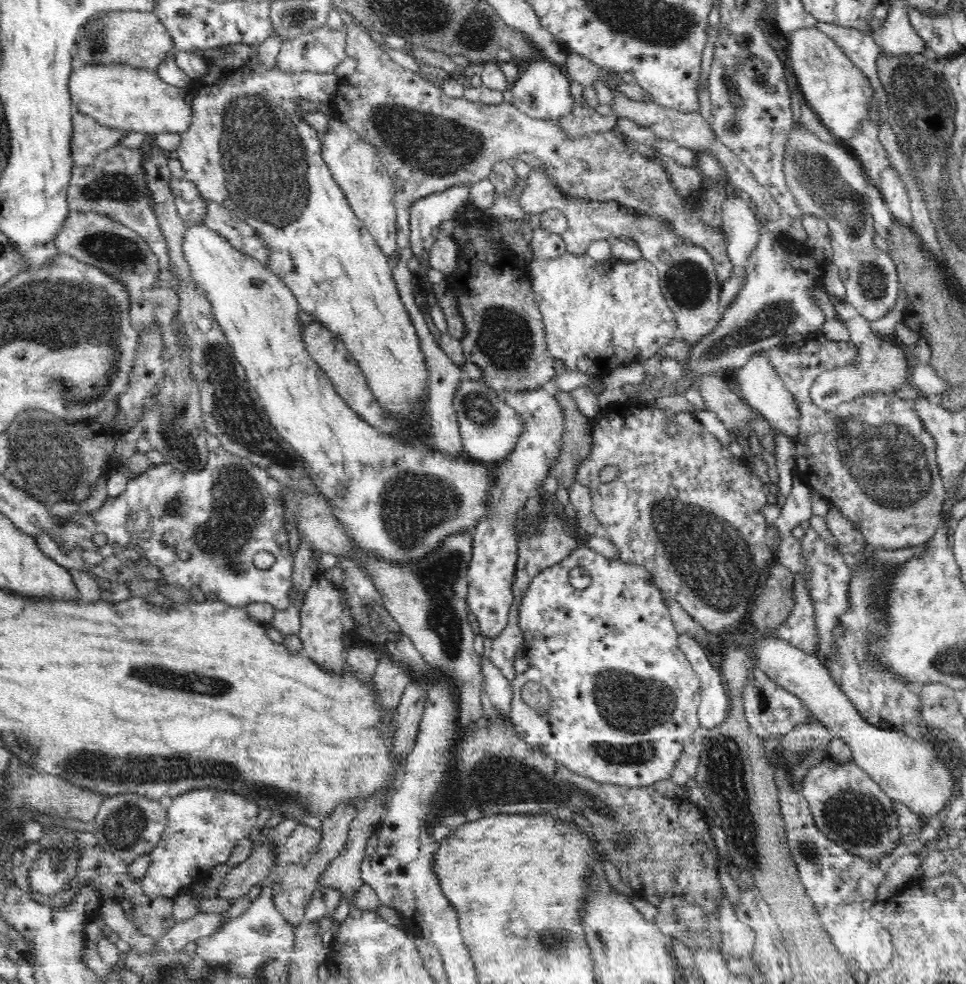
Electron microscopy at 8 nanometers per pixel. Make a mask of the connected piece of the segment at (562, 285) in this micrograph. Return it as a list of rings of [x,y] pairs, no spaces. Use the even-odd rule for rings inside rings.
[[[566,252],[566,254],[562,254],[562,257],[558,258],[541,261],[533,259],[528,263],[528,266],[531,275],[532,290],[534,291],[534,301],[536,301],[538,309],[540,309],[543,325],[545,326],[545,341],[547,342],[547,347],[556,360],[562,360],[562,362],[564,362],[564,366],[567,370],[577,370],[578,372],[583,372],[590,376],[595,375],[600,378],[612,372],[612,370],[616,370],[618,366],[629,365],[635,361],[644,362],[648,360],[648,358],[652,358],[652,356],[656,355],[660,346],[666,346],[672,338],[676,338],[679,334],[679,326],[677,325],[675,314],[670,308],[670,305],[668,305],[665,295],[662,294],[661,277],[658,269],[643,256],[633,262],[620,261],[613,255],[609,261],[596,261],[588,255],[574,256],[574,254]]]

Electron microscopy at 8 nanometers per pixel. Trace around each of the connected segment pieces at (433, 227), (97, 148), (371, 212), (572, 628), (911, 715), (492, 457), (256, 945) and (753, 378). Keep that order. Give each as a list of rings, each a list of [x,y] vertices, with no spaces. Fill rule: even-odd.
[[[456,185],[412,204],[409,219],[413,253],[423,253],[425,238],[435,234],[442,221],[454,219],[456,210],[467,204],[470,188],[470,185]]]
[[[74,109],[72,114],[72,159],[75,166],[92,164],[100,152],[121,145],[128,131],[101,126],[94,118]]]
[[[339,119],[330,121],[330,130],[322,142],[322,156],[334,181],[344,191],[355,215],[364,223],[376,245],[389,258],[401,258],[397,244],[395,188],[380,157],[350,126]]]
[[[582,545],[576,548],[568,558],[564,558],[562,562],[546,567],[542,572],[536,574],[519,607],[519,626],[524,637],[522,651],[528,659],[528,667],[523,673],[517,674],[511,682],[513,697],[510,717],[512,724],[514,724],[514,730],[524,742],[527,742],[536,750],[540,750],[556,763],[563,764],[574,774],[591,778],[603,785],[634,788],[650,786],[659,780],[670,779],[672,769],[681,757],[684,745],[700,726],[698,709],[701,701],[701,682],[696,671],[686,659],[684,652],[679,648],[679,634],[676,633],[676,628],[672,623],[669,609],[663,600],[661,591],[651,580],[651,577],[653,577],[651,572],[643,566],[633,562],[622,562],[619,558],[606,558],[599,552]],[[576,566],[585,567],[592,577],[592,582],[584,590],[576,590],[569,582],[568,574]],[[526,682],[538,682],[544,690],[548,690],[551,696],[551,706],[546,714],[540,716],[522,699],[522,686]]]
[[[926,545],[908,547],[905,549],[880,549],[870,548],[865,561],[859,562],[850,578],[850,608],[840,616],[838,626],[832,629],[834,638],[834,658],[827,662],[827,669],[842,692],[851,700],[858,709],[858,713],[865,722],[880,728],[898,733],[919,734],[923,730],[920,695],[911,690],[911,684],[906,683],[888,667],[882,667],[873,660],[871,644],[878,641],[882,634],[886,634],[887,613],[887,587],[894,577],[898,566],[904,566],[914,554],[926,552]]]
[[[465,377],[458,392],[454,394],[452,407],[458,415],[463,450],[466,456],[479,462],[495,465],[502,461],[514,450],[518,438],[524,432],[520,413],[500,398],[496,391],[486,387],[482,380],[474,381]]]
[[[265,881],[260,886],[262,892],[258,900],[252,904],[251,912],[245,912],[242,916],[228,920],[214,934],[196,940],[196,954],[210,963],[222,965],[230,960],[246,956],[246,954],[271,954],[279,951],[292,951],[295,942],[295,933],[292,925],[286,922],[285,918],[275,910],[272,902],[273,895],[270,883]]]
[[[766,352],[752,355],[737,373],[740,385],[740,397],[748,405],[756,409],[773,428],[785,434],[789,440],[795,441],[800,432],[800,411],[792,393],[786,391],[786,386],[776,371],[770,366]]]

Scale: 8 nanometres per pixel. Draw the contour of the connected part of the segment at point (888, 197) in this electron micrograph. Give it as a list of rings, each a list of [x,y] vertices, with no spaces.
[[[890,165],[890,168],[886,168],[882,173],[879,189],[882,191],[882,197],[884,197],[890,213],[892,213],[893,220],[911,227],[913,216],[908,187],[894,166]]]

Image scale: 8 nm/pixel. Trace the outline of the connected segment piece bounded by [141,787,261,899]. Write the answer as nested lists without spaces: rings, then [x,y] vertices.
[[[213,787],[192,789],[172,797],[165,831],[151,850],[149,869],[141,878],[142,892],[150,898],[172,899],[186,892],[190,884],[205,882],[212,868],[228,861],[238,840],[249,838],[260,809],[241,794]]]

